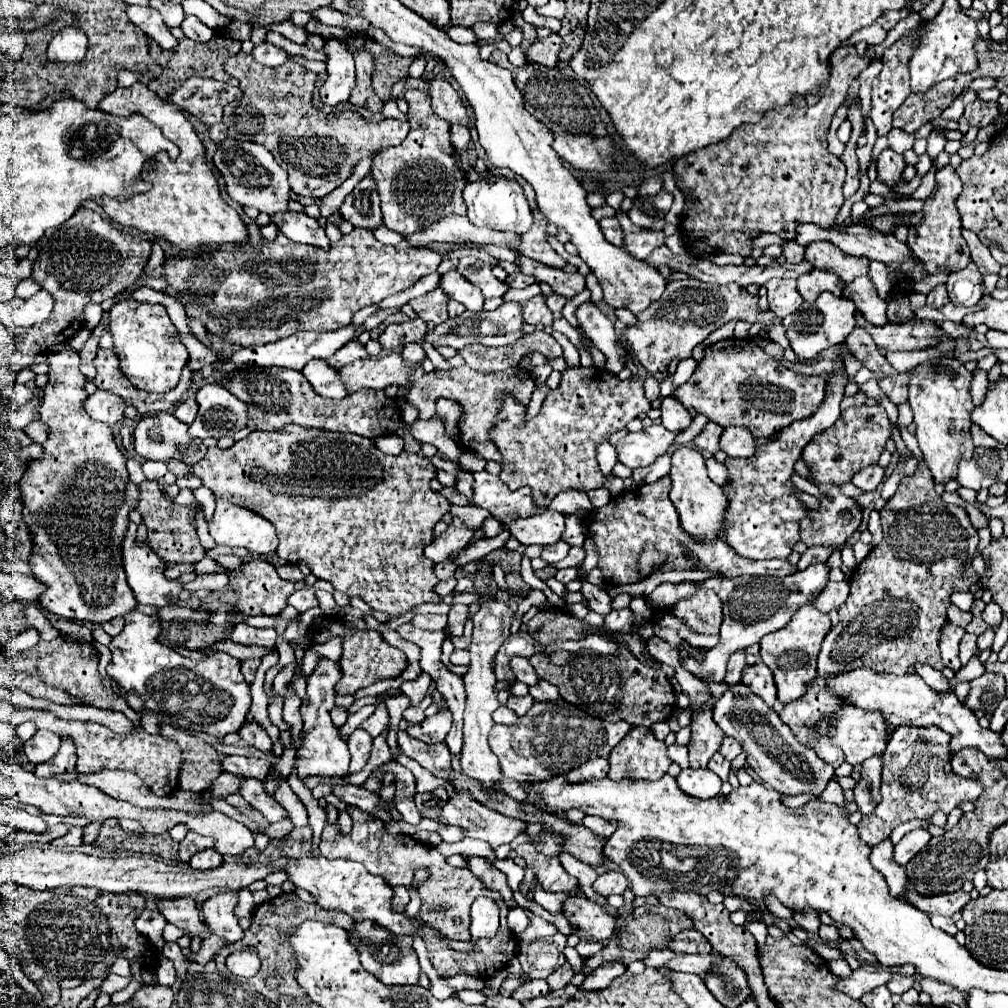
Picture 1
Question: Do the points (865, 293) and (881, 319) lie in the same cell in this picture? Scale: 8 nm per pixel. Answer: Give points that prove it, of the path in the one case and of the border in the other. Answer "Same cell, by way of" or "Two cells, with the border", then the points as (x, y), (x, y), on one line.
Same cell, by way of (871, 309)

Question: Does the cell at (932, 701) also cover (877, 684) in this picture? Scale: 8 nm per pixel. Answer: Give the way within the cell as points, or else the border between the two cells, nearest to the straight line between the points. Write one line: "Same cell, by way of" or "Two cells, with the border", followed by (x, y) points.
Same cell, by way of (904, 697)

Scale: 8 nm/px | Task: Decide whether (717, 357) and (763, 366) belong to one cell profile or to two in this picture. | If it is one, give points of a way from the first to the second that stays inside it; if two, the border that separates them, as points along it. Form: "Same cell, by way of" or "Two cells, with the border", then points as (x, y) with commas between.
Same cell, by way of (740, 358)

